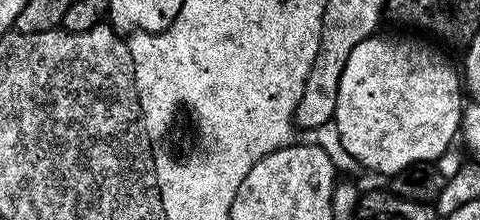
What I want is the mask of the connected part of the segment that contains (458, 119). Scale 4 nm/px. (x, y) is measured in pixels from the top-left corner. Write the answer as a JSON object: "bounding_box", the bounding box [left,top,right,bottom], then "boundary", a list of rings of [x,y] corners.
{"bounding_box":[332,35,464,178],"boundary":[[[382,35],[369,36],[348,54],[344,74],[340,74],[340,90],[336,90],[332,123],[340,130],[344,150],[348,150],[363,169],[383,172],[383,177],[389,178],[413,164],[437,162],[440,154],[452,147],[462,126],[464,84],[459,73],[458,76],[454,73],[453,66],[436,49],[418,40],[393,40]]]}

